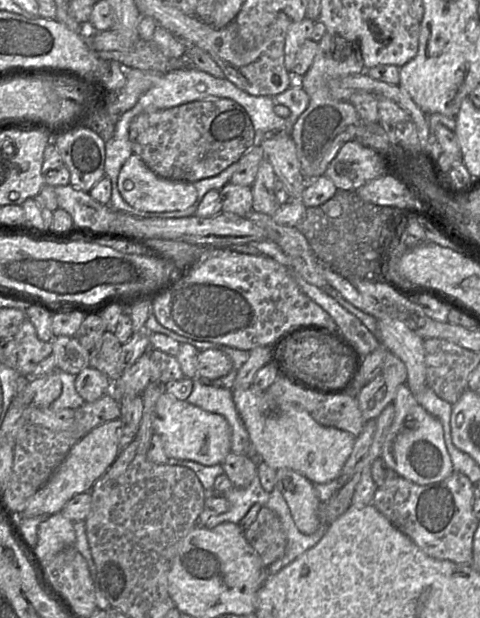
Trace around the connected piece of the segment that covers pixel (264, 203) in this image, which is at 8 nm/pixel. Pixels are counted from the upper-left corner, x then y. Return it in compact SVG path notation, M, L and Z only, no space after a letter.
M263 160L258 168L256 178L250 186L253 203L252 210L258 213L272 215L280 207L275 198L275 185L278 179L271 164Z

